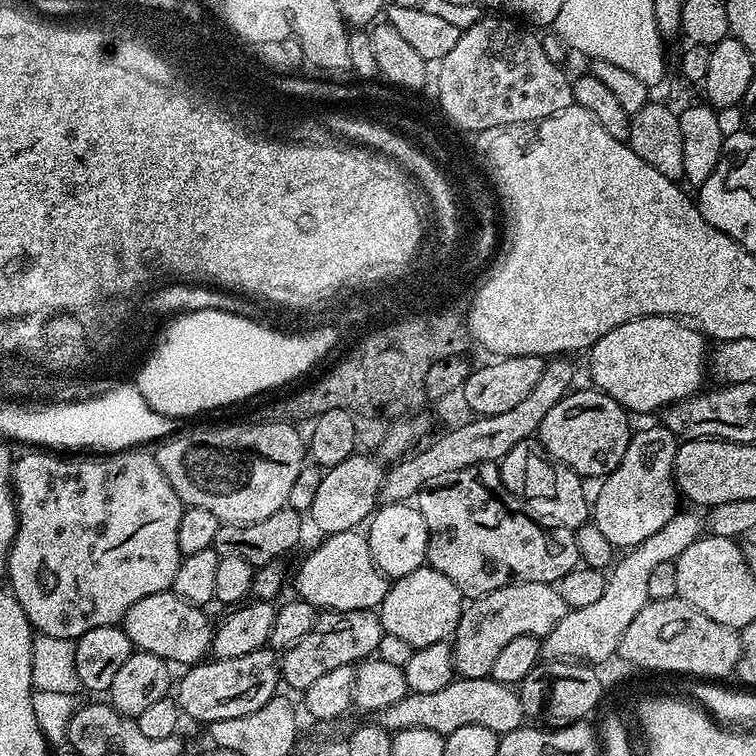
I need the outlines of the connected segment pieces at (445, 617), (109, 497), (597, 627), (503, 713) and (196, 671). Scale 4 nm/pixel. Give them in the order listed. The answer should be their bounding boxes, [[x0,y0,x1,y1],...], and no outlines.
[[378,566,466,650],[6,450,186,641],[543,510,706,666],[378,676,525,737],[174,646,282,726]]

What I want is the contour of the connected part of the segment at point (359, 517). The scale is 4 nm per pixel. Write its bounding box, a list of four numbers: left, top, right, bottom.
[310,454,385,534]

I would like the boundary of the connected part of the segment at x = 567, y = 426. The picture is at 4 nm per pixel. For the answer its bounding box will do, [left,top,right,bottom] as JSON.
[538,390,634,478]

